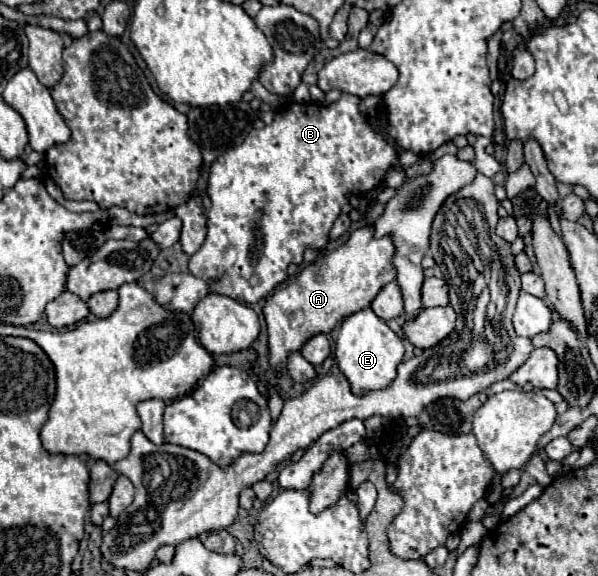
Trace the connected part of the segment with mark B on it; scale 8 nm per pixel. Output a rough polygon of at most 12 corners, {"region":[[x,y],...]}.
{"region":[[355,95],[211,163],[195,277],[247,305],[401,167]]}

